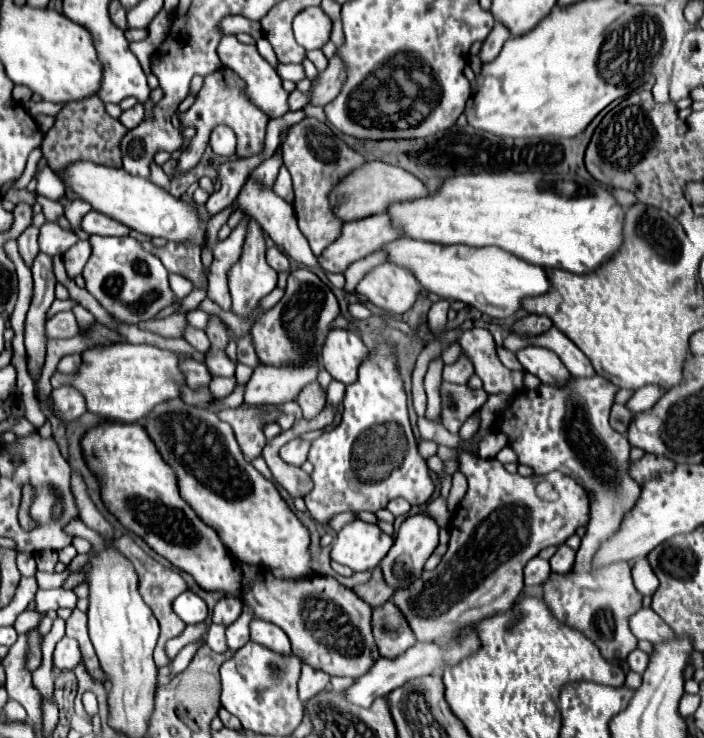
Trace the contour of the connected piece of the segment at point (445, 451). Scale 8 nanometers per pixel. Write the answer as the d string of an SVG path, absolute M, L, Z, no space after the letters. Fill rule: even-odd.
M438 446L438 458L458 462L460 472L468 478L468 492L452 516L448 552L438 568L422 572L420 578L392 596L418 642L448 642L462 628L508 612L524 590L522 568L526 562L546 546L564 544L588 522L584 488L562 472L524 478L506 472L496 458L482 460L468 452L458 454L446 446ZM540 482L548 482L554 488L556 496L552 500L538 496L536 488Z

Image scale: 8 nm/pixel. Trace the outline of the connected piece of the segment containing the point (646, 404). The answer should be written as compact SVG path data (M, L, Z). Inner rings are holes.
M644 386L640 390L636 390L632 394L632 398L626 402L626 408L632 412L632 414L640 414L640 412L646 412L648 408L652 408L658 398L662 396L664 392L658 388L658 386Z

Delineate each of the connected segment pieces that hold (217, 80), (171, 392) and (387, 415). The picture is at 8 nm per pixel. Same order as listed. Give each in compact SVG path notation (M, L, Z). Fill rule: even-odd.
M220 68L220 72L214 72L214 74L204 78L204 86L202 86L202 90L196 96L194 106L188 112L180 114L180 120L182 120L184 126L194 126L196 128L196 136L192 138L190 148L186 148L182 152L182 156L178 158L178 164L176 164L174 172L170 174L170 178L186 174L198 164L198 160L200 160L200 156L204 152L204 146L208 142L208 136L210 136L212 128L218 126L218 124L230 126L234 130L234 134L238 136L238 156L240 158L250 158L250 156L262 154L264 152L266 124L268 124L270 118L244 96L242 82L238 80L238 76L234 76L234 72L230 72L226 68Z
M118 342L82 352L82 366L76 376L62 376L60 372L56 372L50 382L52 388L58 388L62 384L72 384L74 388L78 388L86 398L88 412L100 414L110 420L138 422L148 416L148 412L152 412L156 404L182 396L182 388L186 384L186 376L180 370L182 360L184 354L152 344Z
M376 338L374 350L368 352L364 362L358 370L358 380L350 386L346 386L344 396L344 418L340 426L334 430L324 432L320 438L316 438L310 444L308 462L312 462L312 482L314 488L310 494L304 496L306 508L312 514L316 522L326 524L330 516L338 512L356 512L356 510L368 510L376 512L388 504L392 498L404 498L412 506L422 506L430 500L434 492L434 482L430 478L430 470L426 460L418 452L416 438L410 428L408 420L408 396L404 390L404 382L398 368L398 358L394 346L384 338Z

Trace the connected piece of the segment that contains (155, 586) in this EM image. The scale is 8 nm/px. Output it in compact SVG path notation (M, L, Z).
M124 534L124 536L118 538L116 544L118 544L116 548L118 548L118 550L120 550L120 552L122 552L122 554L134 564L134 568L136 568L136 572L138 572L138 576L140 576L140 594L142 594L144 602L152 608L152 612L154 612L154 616L156 616L156 620L158 620L158 624L160 624L160 638L158 638L153 656L158 668L166 666L169 663L169 659L166 659L166 652L164 652L164 644L166 644L166 640L170 640L172 636L180 636L182 630L186 628L186 624L174 614L174 610L172 610L172 602L174 602L174 598L176 598L178 594L186 592L188 586L186 586L184 578L182 578L178 572L174 572L174 570L162 566L160 562L156 562L154 558L150 558L150 556L148 556L148 554L146 554L146 552L134 542L132 536Z

